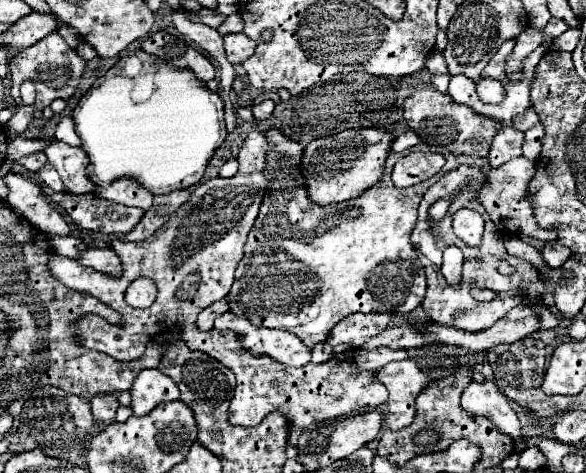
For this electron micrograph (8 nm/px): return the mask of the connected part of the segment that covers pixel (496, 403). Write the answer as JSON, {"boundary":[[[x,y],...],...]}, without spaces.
{"boundary":[[[485,379],[483,383],[469,383],[461,395],[461,407],[469,411],[471,415],[479,415],[481,411],[503,411],[503,423],[513,423],[515,417],[509,413],[513,407],[503,397],[501,389],[495,385],[495,381]]]}

